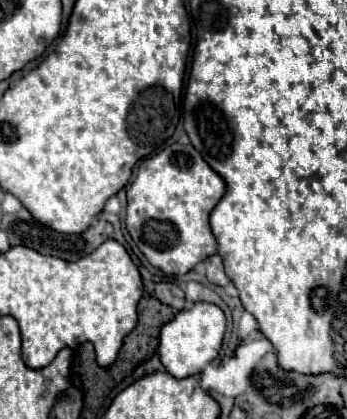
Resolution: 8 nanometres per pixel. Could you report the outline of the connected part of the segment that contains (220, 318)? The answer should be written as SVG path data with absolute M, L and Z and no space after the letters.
M198 302L192 308L184 308L174 316L174 320L162 326L158 356L168 374L172 374L174 378L188 378L200 374L206 368L206 364L210 364L218 356L224 332L226 332L224 312L214 304Z

